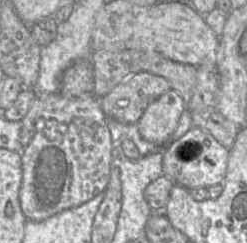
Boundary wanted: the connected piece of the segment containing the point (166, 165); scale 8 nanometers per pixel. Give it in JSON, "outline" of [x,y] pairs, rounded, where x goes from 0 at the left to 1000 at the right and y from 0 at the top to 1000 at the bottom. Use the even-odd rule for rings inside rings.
{"outline":[[[777,519],[721,576],[684,584],[656,609],[656,634],[656,720],[761,782],[899,757],[911,737],[927,617],[883,588],[850,547],[806,523]]]}

